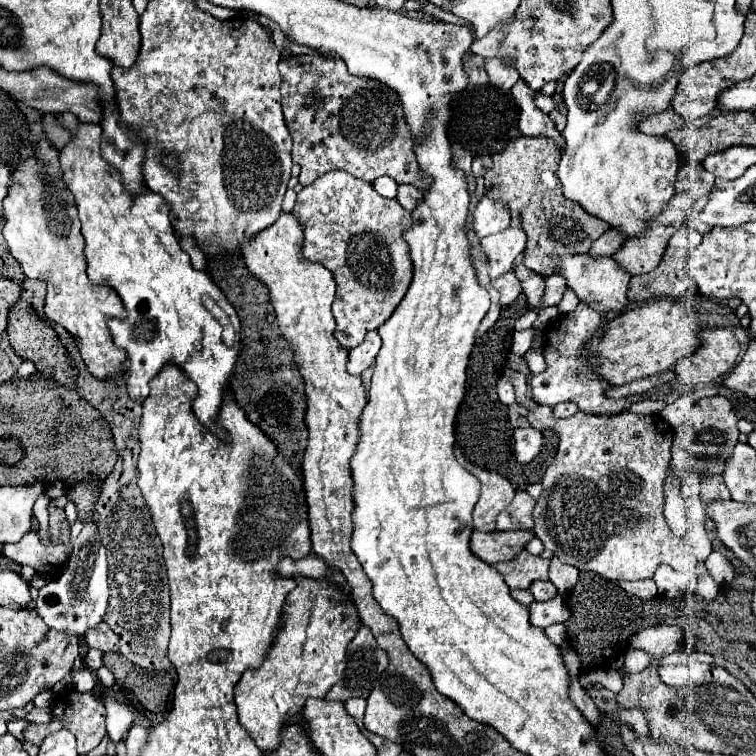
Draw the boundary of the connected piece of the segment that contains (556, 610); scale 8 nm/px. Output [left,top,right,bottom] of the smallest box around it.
[529,595,569,629]

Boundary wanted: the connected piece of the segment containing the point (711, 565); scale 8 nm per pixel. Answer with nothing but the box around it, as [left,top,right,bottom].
[707,551,735,587]

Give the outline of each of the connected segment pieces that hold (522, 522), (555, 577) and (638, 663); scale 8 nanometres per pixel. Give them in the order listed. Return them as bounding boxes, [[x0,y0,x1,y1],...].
[[497,491,535,531],[549,557,579,593],[625,649,653,673]]

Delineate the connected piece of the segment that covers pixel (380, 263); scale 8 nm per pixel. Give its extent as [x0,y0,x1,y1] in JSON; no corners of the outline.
[293,171,411,349]

